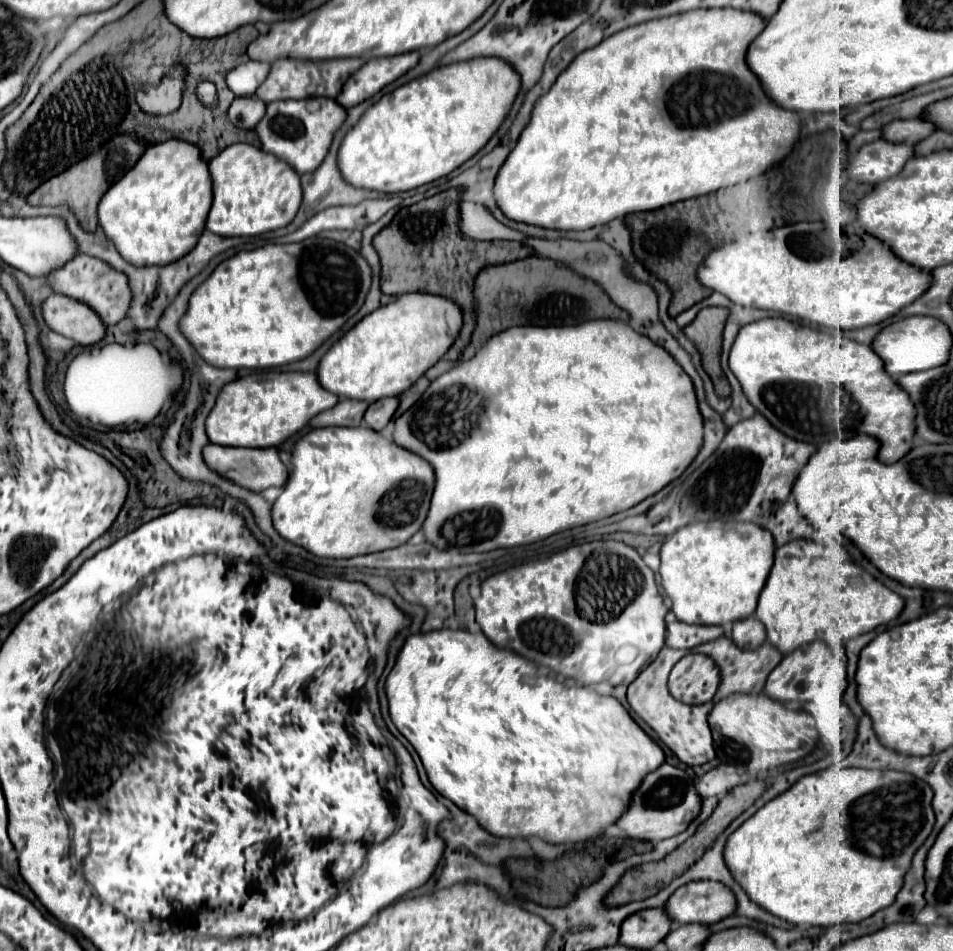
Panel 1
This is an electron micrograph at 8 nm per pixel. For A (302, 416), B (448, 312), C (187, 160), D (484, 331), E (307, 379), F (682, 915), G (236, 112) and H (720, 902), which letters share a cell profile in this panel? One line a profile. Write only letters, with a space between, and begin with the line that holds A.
A E
B
C
D
F H
G

